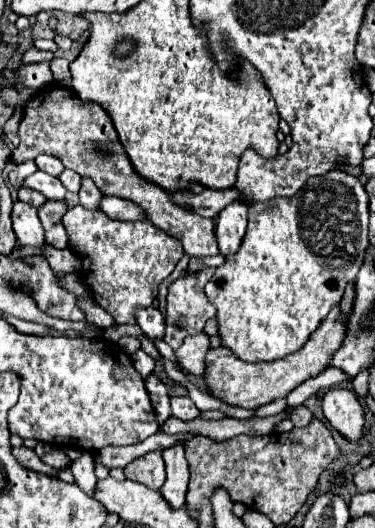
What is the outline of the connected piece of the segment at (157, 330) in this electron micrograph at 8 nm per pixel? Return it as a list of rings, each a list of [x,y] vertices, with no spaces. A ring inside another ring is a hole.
[[[142,308],[140,312],[136,312],[136,322],[138,326],[144,330],[146,336],[150,336],[152,340],[162,340],[164,338],[164,328],[166,328],[166,320],[164,314],[158,308]]]

